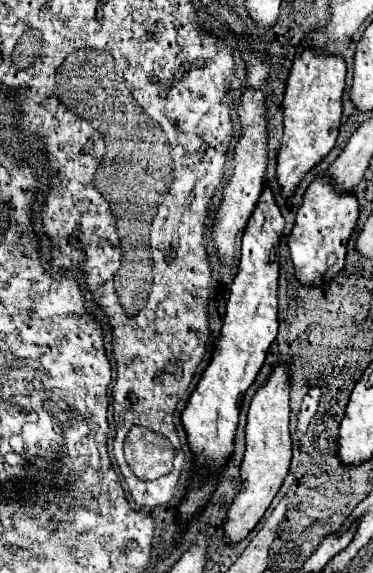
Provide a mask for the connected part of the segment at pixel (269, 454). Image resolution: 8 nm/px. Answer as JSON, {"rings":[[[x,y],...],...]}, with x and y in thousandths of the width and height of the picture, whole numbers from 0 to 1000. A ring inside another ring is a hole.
{"rings":[[[745,634],[713,668],[686,682],[665,714],[665,738],[660,738],[660,791],[643,812],[649,853],[633,864],[606,909],[601,909],[601,934],[611,944],[633,948],[654,941],[686,913],[708,902],[713,888],[724,885],[735,864],[745,860],[756,839],[767,836],[772,812],[783,801],[783,766],[777,766],[777,658],[772,637]]]}

